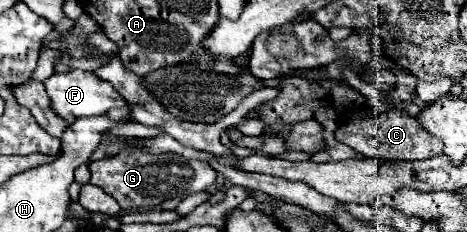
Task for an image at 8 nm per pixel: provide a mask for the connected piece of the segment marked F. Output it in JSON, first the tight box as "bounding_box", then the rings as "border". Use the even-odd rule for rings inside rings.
{"bounding_box":[45,71,127,123],"border":[[[69,71],[69,73],[53,73],[53,77],[49,77],[45,81],[45,89],[51,97],[51,105],[53,111],[65,119],[67,123],[73,123],[79,117],[93,117],[93,115],[105,115],[109,109],[113,107],[123,107],[127,101],[113,89],[111,83],[101,81],[97,75],[93,73],[85,73],[85,71]]]}

